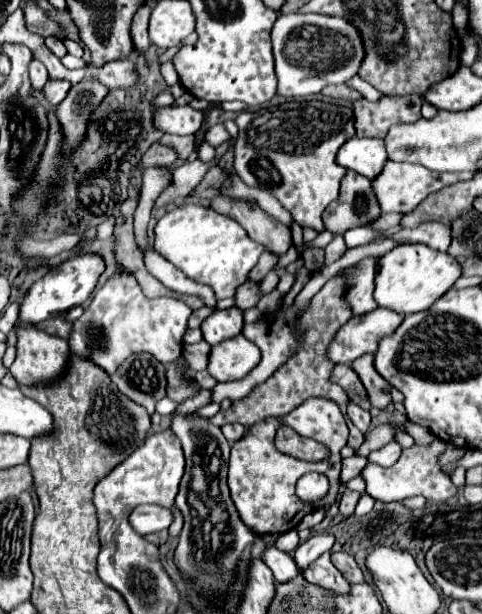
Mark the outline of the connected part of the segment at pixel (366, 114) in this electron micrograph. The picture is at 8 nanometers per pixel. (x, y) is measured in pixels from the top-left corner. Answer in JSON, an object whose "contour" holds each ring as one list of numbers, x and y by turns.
{"contour":[[385,96,379,102,369,102,365,98,353,102,357,136,359,138,383,138,387,130,395,124,409,124,421,118,423,98,411,96]]}

